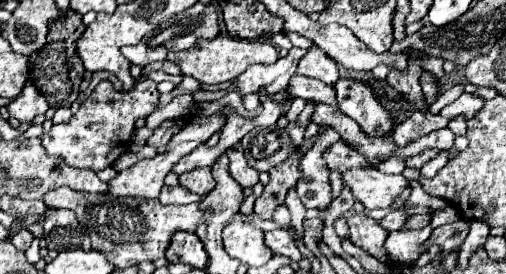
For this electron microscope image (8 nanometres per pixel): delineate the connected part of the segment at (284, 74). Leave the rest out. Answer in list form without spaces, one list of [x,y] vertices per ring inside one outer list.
[[[292,48],[288,54],[284,54],[270,66],[264,66],[264,64],[250,66],[234,82],[240,98],[244,98],[248,94],[258,94],[260,90],[266,90],[266,96],[272,96],[272,94],[284,90],[286,84],[290,82],[290,78],[296,74],[296,66],[302,60],[304,52],[308,52],[308,50]]]

